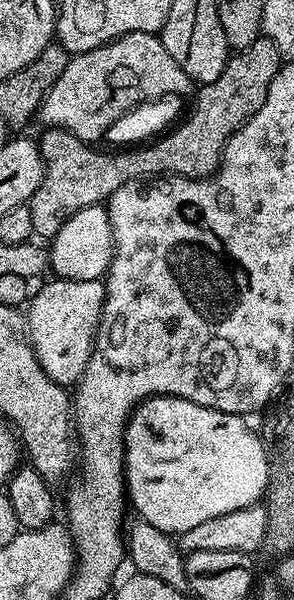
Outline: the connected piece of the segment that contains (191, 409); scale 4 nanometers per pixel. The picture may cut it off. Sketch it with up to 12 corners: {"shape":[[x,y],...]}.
{"shape":[[141,401],[125,493],[157,531],[260,504],[269,453],[238,413]]}

